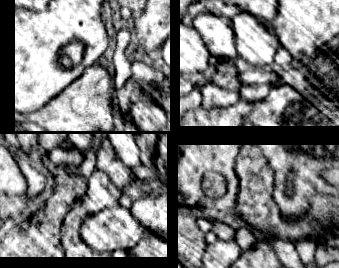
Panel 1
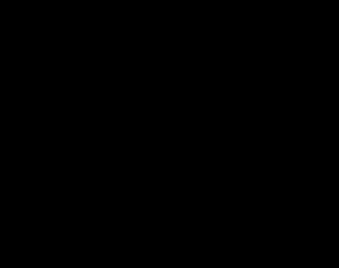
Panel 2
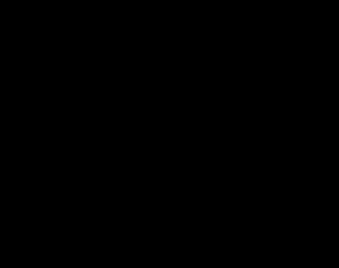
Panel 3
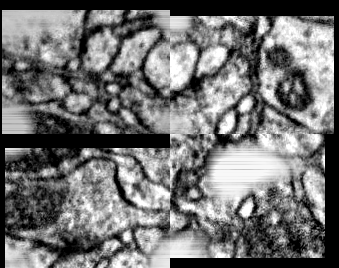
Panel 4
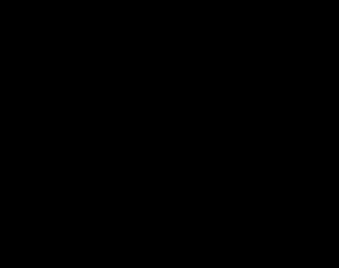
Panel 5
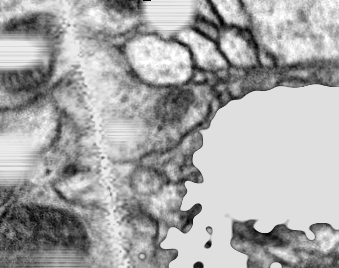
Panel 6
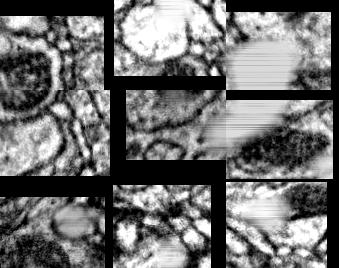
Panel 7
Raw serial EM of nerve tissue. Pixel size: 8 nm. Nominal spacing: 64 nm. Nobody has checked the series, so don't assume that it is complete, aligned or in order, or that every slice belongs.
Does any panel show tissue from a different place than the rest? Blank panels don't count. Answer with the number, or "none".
none

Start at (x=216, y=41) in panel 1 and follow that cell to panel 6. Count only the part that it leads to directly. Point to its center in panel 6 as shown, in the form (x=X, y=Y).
(x=205, y=53)

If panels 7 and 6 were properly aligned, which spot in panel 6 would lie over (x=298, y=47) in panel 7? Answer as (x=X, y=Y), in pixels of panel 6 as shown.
(x=305, y=41)

